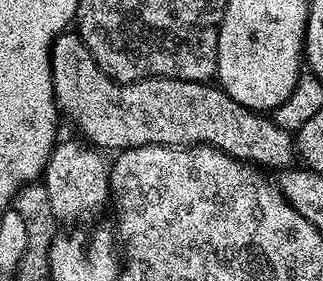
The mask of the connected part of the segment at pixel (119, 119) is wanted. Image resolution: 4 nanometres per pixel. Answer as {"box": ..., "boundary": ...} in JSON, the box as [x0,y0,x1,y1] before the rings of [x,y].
{"box":[49,31,294,171],"boundary":[[[73,31],[61,33],[54,39],[49,62],[53,68],[53,99],[58,110],[64,116],[66,113],[70,123],[82,133],[80,136],[98,150],[120,151],[144,145],[210,145],[237,161],[244,161],[265,171],[285,171],[294,164],[294,134],[288,129],[279,128],[273,122],[272,116],[235,103],[235,99],[231,99],[216,84],[170,77],[148,77],[142,81],[133,81],[130,85],[123,85],[119,81],[111,80],[101,70],[91,51],[87,51],[83,39]]]}

